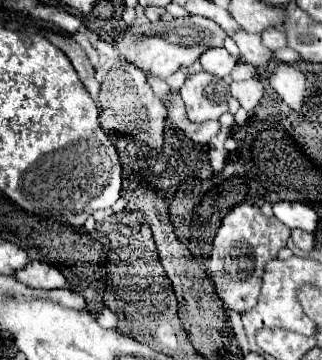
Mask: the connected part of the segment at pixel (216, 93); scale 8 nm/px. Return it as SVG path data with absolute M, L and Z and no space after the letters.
M204 71L188 75L180 93L186 103L190 121L202 123L210 119L220 119L220 115L228 111L226 83L216 75L208 75Z

